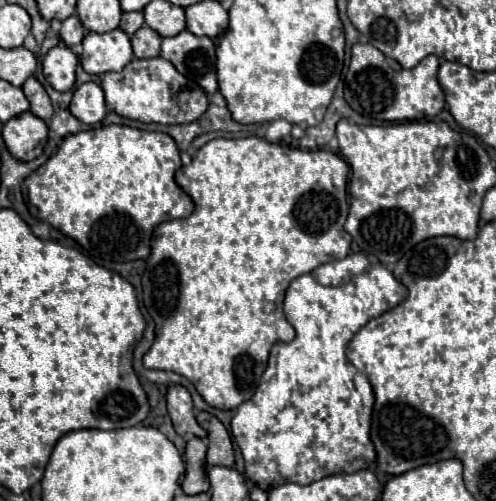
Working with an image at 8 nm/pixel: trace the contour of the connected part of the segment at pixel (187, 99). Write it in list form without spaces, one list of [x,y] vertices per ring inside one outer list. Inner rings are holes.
[[[161,56],[139,60],[133,58],[123,70],[103,74],[101,88],[105,92],[105,102],[119,116],[139,120],[139,122],[159,122],[159,124],[189,124],[197,120],[209,106],[207,94],[201,86],[175,70],[175,66]]]

